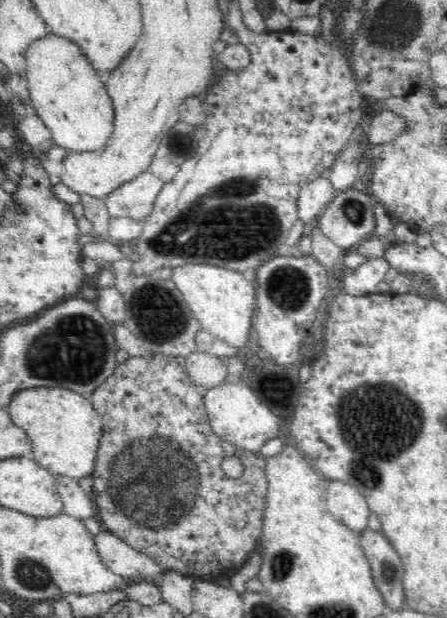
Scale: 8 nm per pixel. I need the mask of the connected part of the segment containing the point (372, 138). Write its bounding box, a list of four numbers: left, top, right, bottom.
[365,107,407,146]

